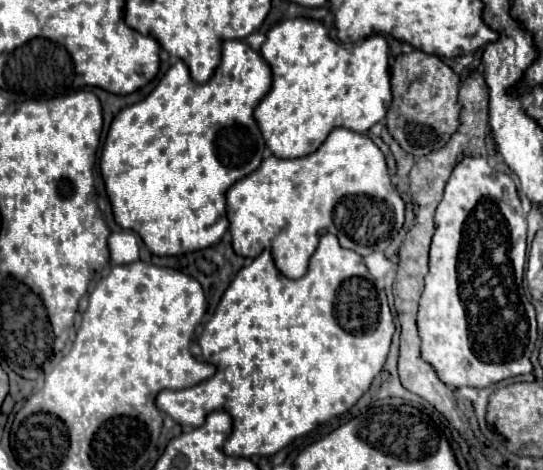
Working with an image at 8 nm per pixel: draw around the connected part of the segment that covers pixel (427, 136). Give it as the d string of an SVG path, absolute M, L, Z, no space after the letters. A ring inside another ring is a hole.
M413 49L407 55L399 55L395 57L393 65L391 65L391 91L393 91L393 101L391 107L387 111L385 117L385 125L389 129L389 133L393 135L393 139L411 155L427 155L435 149L441 149L449 137L457 131L459 127L459 103L457 103L457 93L459 93L459 77L451 71L451 67L447 67L439 57L435 55L427 55L419 49Z

